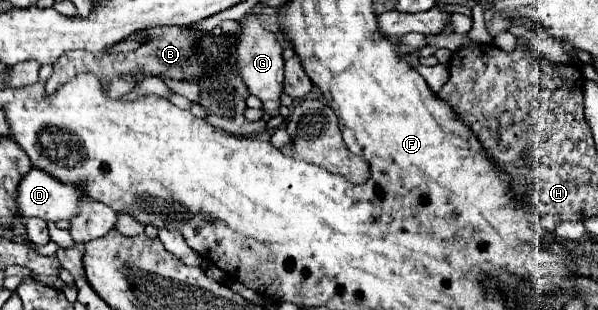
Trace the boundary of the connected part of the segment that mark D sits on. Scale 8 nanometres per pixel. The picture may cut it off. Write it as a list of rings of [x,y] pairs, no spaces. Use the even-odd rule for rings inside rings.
[[[31,169],[17,187],[17,211],[23,219],[39,217],[45,221],[71,219],[77,213],[81,193],[73,185],[65,185],[41,169]]]

